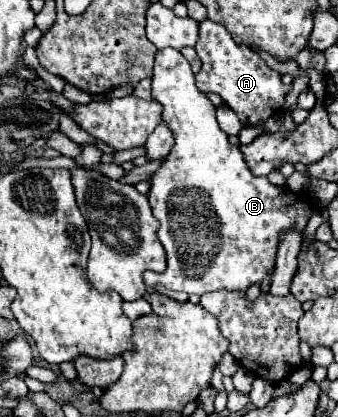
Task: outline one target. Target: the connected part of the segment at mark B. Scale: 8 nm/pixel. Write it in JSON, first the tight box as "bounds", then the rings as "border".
{"bounds":[145,50,315,296],"border":[[[157,50],[153,68],[153,98],[163,104],[163,120],[175,132],[175,146],[161,170],[153,174],[151,190],[147,194],[153,216],[157,216],[161,224],[157,234],[167,252],[167,270],[161,274],[145,272],[145,284],[151,290],[155,286],[163,286],[199,296],[213,290],[247,292],[249,286],[261,284],[265,278],[273,276],[279,236],[291,230],[303,232],[313,216],[315,200],[309,196],[309,192],[293,192],[285,186],[271,184],[267,178],[251,174],[239,146],[233,146],[227,140],[227,134],[219,128],[215,106],[203,92],[197,90],[193,70],[179,50]]]}

